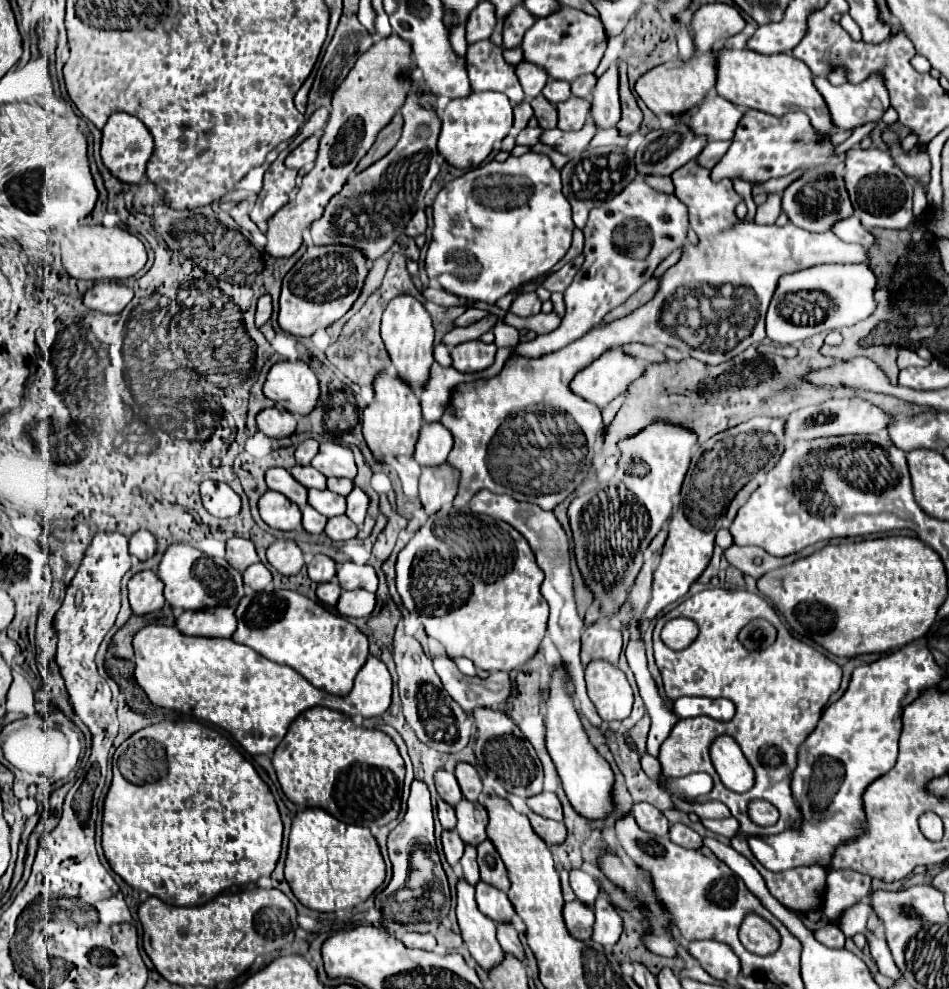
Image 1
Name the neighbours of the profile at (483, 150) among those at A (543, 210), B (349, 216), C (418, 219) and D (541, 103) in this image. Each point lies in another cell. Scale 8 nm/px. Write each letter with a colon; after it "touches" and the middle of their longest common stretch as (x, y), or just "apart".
A: touches (474, 167)
B: touches (438, 137)
C: apart
D: apart

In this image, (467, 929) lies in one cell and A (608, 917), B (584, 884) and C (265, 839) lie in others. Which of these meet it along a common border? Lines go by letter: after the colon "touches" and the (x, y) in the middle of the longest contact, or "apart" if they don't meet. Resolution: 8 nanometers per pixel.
A: apart
B: apart
C: apart

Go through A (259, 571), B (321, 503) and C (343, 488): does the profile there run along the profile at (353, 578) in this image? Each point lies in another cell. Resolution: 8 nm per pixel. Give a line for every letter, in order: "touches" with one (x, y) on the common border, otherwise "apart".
A: apart
B: apart
C: apart

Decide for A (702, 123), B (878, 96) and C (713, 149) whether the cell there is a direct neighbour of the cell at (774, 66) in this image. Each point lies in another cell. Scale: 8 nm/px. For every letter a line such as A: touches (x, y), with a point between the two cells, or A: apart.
A: touches (726, 99)
B: touches (825, 102)
C: apart

